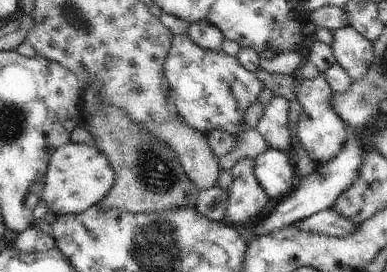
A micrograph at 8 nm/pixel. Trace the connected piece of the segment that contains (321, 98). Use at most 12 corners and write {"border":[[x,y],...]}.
{"border":[[324,73],[299,78],[296,141],[318,166],[336,157],[348,125]]}

